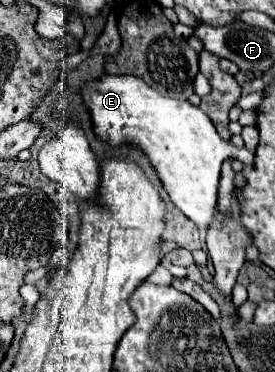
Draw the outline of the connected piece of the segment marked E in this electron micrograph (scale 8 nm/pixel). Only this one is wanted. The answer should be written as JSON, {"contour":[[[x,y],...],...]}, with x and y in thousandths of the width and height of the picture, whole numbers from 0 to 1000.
{"contour":[[[382,202],[302,239],[309,277],[338,315],[345,358],[411,395],[484,384],[535,411],[564,444],[622,540],[665,567],[724,616],[760,616],[789,583],[789,508],[804,444],[818,427],[913,441],[924,414],[895,398],[865,401],[811,379],[775,325],[709,282],[658,266],[578,255],[484,202]]]}

